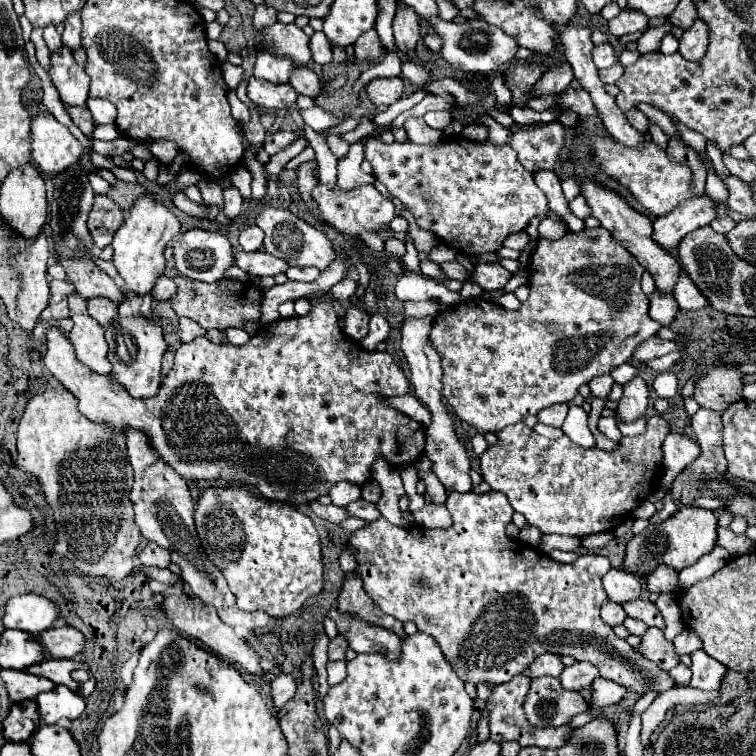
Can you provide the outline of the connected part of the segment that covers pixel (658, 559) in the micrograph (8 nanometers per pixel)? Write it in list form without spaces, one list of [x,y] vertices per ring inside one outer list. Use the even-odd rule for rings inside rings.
[[[700,506],[680,508],[676,514],[672,514],[668,520],[660,524],[660,534],[658,534],[658,526],[650,524],[628,542],[624,566],[626,570],[636,572],[640,576],[646,576],[658,564],[668,564],[676,570],[682,570],[686,566],[696,564],[706,552],[714,548],[716,538],[718,538],[716,530],[718,530],[718,520],[712,510],[706,510]]]

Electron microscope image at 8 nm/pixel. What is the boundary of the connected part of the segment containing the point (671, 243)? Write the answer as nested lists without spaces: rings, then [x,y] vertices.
[[[702,194],[702,196],[692,196],[678,204],[670,214],[658,218],[654,222],[654,234],[652,238],[666,250],[672,250],[678,246],[678,242],[692,230],[708,226],[716,218],[718,204]]]

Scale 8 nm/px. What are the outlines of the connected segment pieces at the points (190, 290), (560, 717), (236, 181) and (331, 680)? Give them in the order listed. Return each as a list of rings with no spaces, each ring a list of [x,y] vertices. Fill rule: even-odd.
[[[174,276],[174,282],[178,286],[176,294],[170,298],[170,306],[178,316],[190,318],[198,322],[202,328],[218,328],[226,330],[230,326],[244,328],[246,322],[258,322],[262,316],[262,290],[256,288],[252,282],[240,282],[240,280],[218,280],[214,284],[190,280],[184,276]]]
[[[540,676],[532,678],[532,686],[524,698],[522,708],[530,724],[538,728],[548,728],[562,726],[572,716],[586,712],[588,702],[578,692],[564,690],[560,678]]]
[[[241,166],[234,170],[233,174],[231,172],[230,179],[233,185],[239,190],[241,196],[244,200],[248,200],[251,197],[251,173]]]
[[[346,660],[342,662],[328,662],[328,684],[338,684],[346,678]]]

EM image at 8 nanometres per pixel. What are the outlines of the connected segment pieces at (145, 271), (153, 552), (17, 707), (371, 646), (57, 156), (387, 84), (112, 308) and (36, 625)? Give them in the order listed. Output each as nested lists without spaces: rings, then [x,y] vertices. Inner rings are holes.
[[[142,194],[134,200],[130,212],[126,214],[124,224],[114,234],[114,266],[118,268],[120,276],[124,278],[128,290],[144,296],[156,284],[156,278],[164,274],[164,248],[170,240],[180,234],[178,218],[150,194]]]
[[[148,542],[148,546],[140,552],[138,562],[142,566],[158,566],[158,568],[168,568],[170,566],[170,552],[166,552],[162,546],[156,546]]]
[[[36,700],[14,702],[8,718],[4,720],[4,736],[10,742],[26,742],[38,728]]]
[[[330,608],[328,616],[332,616],[336,620],[338,632],[346,636],[346,640],[354,652],[382,654],[388,660],[398,660],[398,656],[402,654],[402,650],[400,650],[402,640],[394,632],[390,632],[386,628],[378,628],[378,626],[368,626],[364,622],[358,622],[352,616],[342,616],[342,614],[338,614],[336,608]]]
[[[40,112],[32,118],[32,160],[44,174],[68,168],[82,154],[82,144],[50,112]]]
[[[374,78],[366,86],[366,92],[368,92],[368,98],[376,106],[390,106],[396,100],[400,100],[404,92],[404,80],[402,78]]]
[[[96,296],[88,300],[88,312],[92,318],[96,318],[102,326],[108,326],[118,316],[118,304],[104,296]]]
[[[24,594],[6,602],[4,626],[38,636],[40,632],[52,628],[56,618],[60,618],[60,608],[56,602],[38,594]]]

